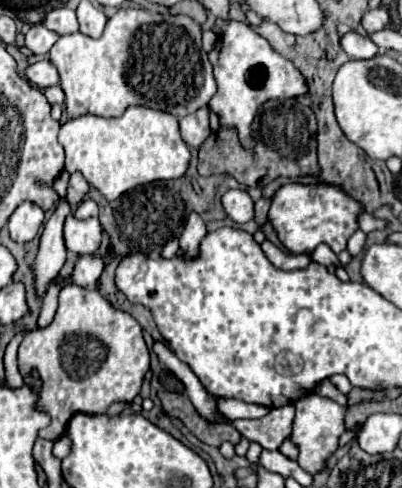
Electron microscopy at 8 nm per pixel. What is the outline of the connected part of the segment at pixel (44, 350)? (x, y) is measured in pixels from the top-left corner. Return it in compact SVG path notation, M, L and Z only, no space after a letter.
M66 285L60 291L60 307L56 311L54 321L46 329L30 331L24 341L18 347L18 367L20 373L30 373L30 369L38 369L42 377L42 391L40 391L40 401L38 405L50 413L52 423L44 429L40 429L42 439L56 441L66 433L68 421L76 413L104 413L112 403L116 401L132 401L142 387L144 373L150 367L150 357L148 357L148 347L142 339L142 327L138 321L122 311L116 309L108 299L100 295L98 289L84 289L78 285Z

